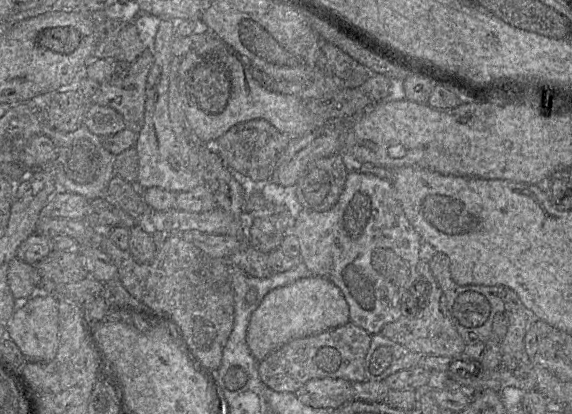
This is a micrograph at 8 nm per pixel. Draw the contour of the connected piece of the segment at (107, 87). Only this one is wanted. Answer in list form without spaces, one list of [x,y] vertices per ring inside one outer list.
[[[145,48],[129,65],[127,75],[102,82],[90,98],[91,102],[118,111],[124,118],[126,128],[138,134],[144,125],[146,84],[153,62],[153,51]]]

